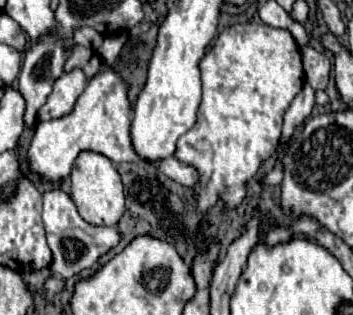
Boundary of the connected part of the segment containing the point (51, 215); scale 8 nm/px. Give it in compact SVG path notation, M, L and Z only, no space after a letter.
M61 188L43 194L43 226L47 232L47 244L53 252L53 262L49 270L63 280L79 274L85 268L91 268L105 252L115 248L121 240L117 228L93 228L91 224L87 224L77 214L73 200Z

